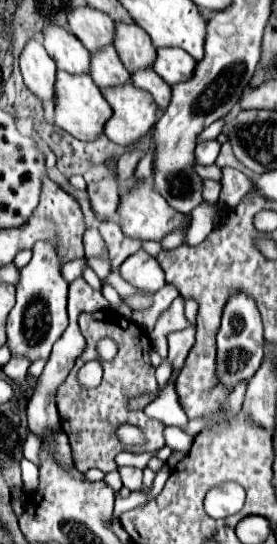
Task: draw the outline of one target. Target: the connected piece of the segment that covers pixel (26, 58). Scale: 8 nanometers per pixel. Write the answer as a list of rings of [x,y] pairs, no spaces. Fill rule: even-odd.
[[[37,37],[29,39],[19,57],[19,67],[25,85],[45,103],[47,119],[51,121],[51,101],[53,101],[53,83],[55,83],[55,63],[41,45]]]

